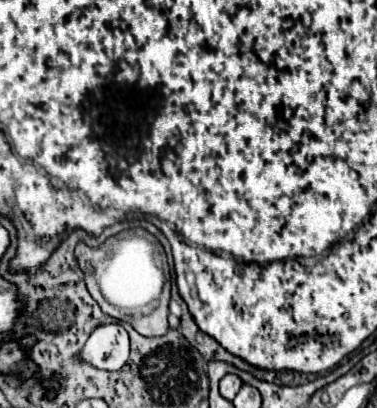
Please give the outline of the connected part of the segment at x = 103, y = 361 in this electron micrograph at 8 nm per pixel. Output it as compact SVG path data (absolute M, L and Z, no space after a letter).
M114 324L112 332L94 332L78 358L102 370L120 370L128 362L130 340L122 324Z

